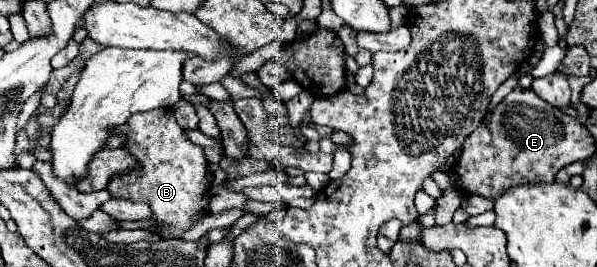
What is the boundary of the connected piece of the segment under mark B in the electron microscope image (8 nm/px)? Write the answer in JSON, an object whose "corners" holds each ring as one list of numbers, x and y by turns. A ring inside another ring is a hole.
{"corners":[[171,109,135,113,125,125,115,129,115,133,129,135,125,147,141,163,141,173,121,175,107,185,115,197,147,203,155,213,155,221,169,225,167,229,159,229,159,233,167,237,181,235,193,225,191,219,199,211,209,211,209,187,205,185,207,159,203,147,197,147,183,137,183,131,177,125]]}

